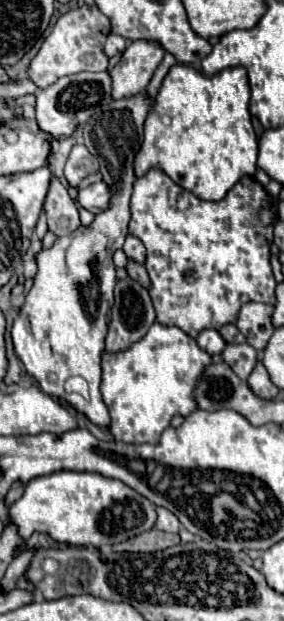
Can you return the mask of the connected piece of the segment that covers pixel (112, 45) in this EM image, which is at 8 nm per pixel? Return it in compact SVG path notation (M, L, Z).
M109 34L103 52L107 54L107 58L113 58L115 54L121 54L125 50L125 46L127 46L127 40L125 38L121 38L117 34Z

